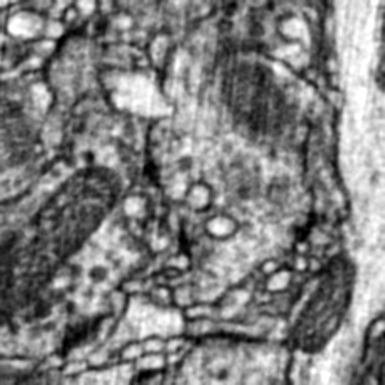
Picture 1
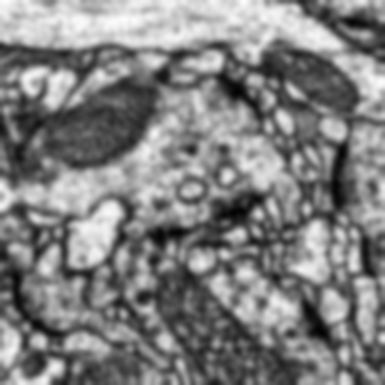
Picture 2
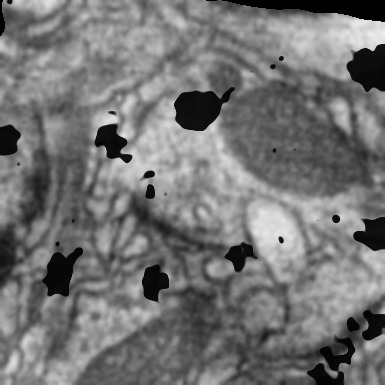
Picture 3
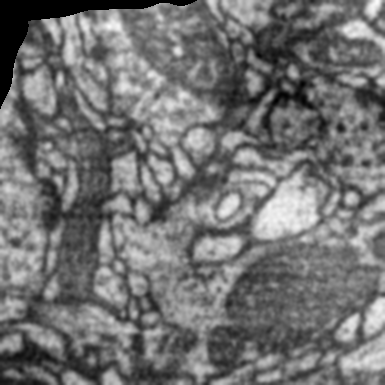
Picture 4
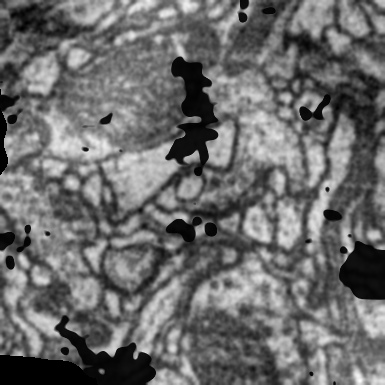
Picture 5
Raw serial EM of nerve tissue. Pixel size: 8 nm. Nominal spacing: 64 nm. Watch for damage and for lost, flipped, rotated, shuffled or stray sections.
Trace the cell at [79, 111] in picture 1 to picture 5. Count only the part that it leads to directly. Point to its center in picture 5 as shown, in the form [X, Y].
[127, 271]

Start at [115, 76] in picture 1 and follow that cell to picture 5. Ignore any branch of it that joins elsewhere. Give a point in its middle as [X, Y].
[136, 176]

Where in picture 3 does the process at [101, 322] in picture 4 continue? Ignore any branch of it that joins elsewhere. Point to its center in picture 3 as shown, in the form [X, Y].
[99, 62]

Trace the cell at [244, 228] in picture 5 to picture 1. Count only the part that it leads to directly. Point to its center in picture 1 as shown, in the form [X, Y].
[157, 236]

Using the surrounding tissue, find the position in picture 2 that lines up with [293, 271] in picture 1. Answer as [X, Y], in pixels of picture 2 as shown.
[276, 106]

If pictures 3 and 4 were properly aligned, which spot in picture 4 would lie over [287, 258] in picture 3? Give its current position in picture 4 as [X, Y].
[313, 179]

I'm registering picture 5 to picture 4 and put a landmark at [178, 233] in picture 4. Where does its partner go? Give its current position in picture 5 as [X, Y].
[242, 162]

